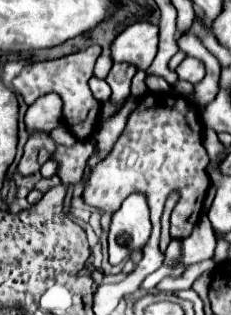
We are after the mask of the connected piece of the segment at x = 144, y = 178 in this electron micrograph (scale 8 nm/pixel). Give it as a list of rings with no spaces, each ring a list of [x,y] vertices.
[[[148,91],[138,99],[138,107],[130,113],[128,125],[120,135],[112,153],[102,159],[96,167],[92,167],[82,199],[84,203],[98,207],[104,213],[116,213],[120,203],[126,195],[140,191],[148,197],[150,217],[152,217],[152,235],[142,249],[142,261],[138,265],[161,265],[165,254],[159,248],[161,231],[161,217],[164,203],[172,191],[179,191],[180,195],[188,195],[190,191],[192,201],[198,199],[202,205],[208,188],[210,177],[206,177],[208,153],[202,147],[202,131],[204,125],[196,113],[196,107],[188,103],[188,99],[180,93],[154,93]]]

